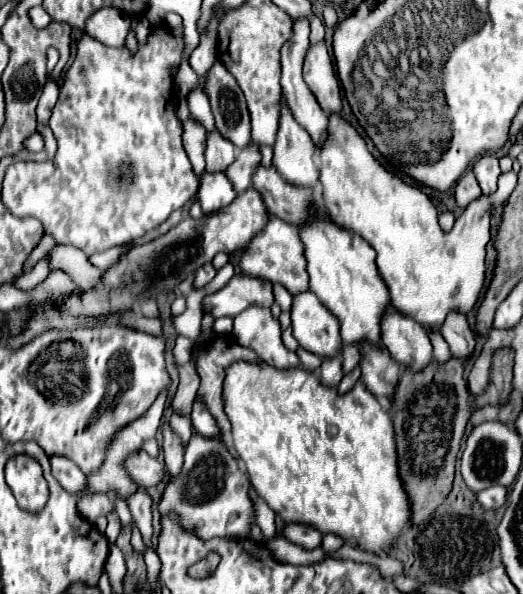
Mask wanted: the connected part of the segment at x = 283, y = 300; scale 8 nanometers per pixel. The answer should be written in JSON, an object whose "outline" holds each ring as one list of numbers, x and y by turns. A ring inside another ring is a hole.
{"outline":[[279,283,273,284,275,301,279,304,282,311,290,311,292,306,292,295]]}

